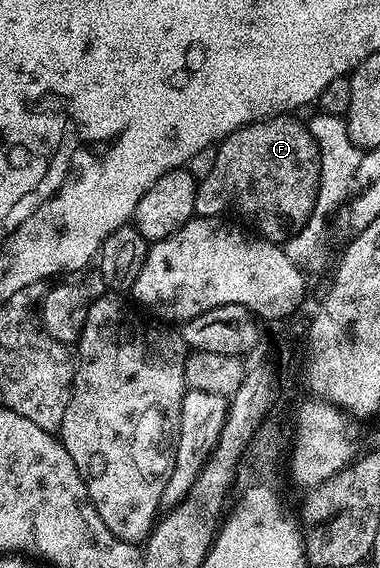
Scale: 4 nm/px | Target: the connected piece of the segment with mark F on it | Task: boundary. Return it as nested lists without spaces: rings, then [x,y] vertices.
[[[285,114],[273,116],[272,121],[262,119],[258,123],[249,123],[246,127],[239,127],[227,139],[217,144],[213,152],[214,164],[203,179],[201,176],[198,183],[195,216],[218,217],[226,213],[222,211],[235,211],[236,214],[243,215],[247,219],[245,220],[247,224],[255,223],[255,230],[263,238],[279,245],[286,242],[282,235],[287,239],[297,235],[294,227],[299,227],[302,231],[306,225],[302,219],[306,222],[310,219],[307,215],[302,215],[302,207],[306,207],[306,211],[313,212],[315,201],[318,199],[320,153],[309,126],[294,118],[298,117]]]

